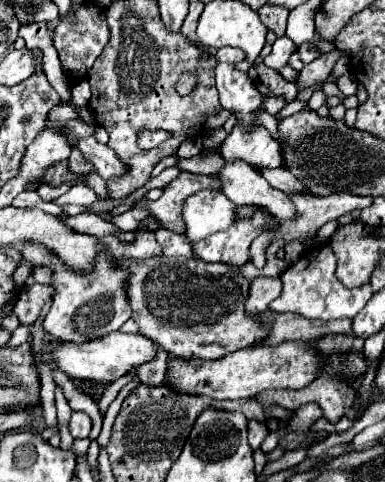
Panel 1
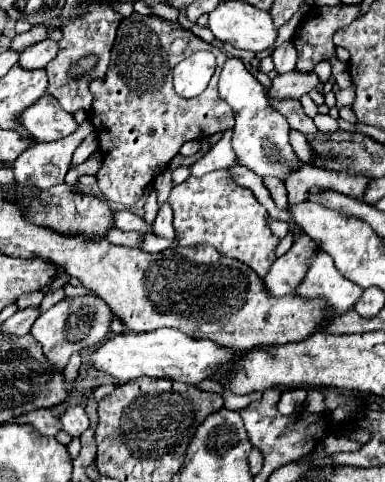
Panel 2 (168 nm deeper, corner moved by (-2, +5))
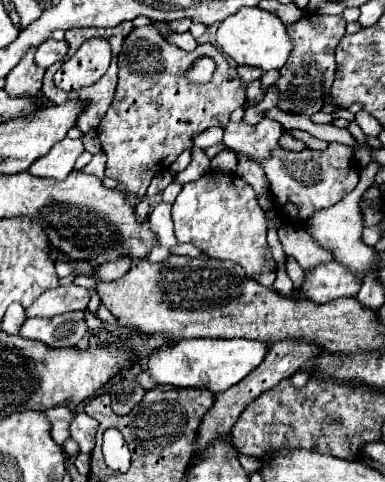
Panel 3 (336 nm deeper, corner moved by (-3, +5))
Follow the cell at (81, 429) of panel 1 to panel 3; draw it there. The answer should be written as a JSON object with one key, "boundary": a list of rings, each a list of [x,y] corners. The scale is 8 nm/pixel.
{"boundary":[[[76,413],[70,423],[70,437],[80,445],[82,453],[90,453],[94,447],[94,435],[98,431],[96,419],[88,413]]]}

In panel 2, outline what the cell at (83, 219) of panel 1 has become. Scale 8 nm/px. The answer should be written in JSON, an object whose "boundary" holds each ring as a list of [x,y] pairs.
{"boundary":[[[143,235],[143,245],[141,249],[143,251],[149,251],[149,253],[159,253],[167,247],[173,247],[171,241],[163,239],[163,237],[157,237],[157,235]]]}

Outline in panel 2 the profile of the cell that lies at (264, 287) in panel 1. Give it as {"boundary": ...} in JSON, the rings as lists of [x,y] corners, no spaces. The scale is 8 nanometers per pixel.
{"boundary":[[[301,235],[293,243],[293,247],[273,263],[271,271],[263,279],[267,285],[267,291],[271,291],[271,295],[275,297],[295,293],[295,289],[305,279],[311,259],[317,255],[317,251],[319,249],[315,241],[311,241],[307,235]]]}

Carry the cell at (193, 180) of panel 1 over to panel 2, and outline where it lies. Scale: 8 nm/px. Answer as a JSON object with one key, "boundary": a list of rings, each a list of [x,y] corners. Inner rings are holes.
{"boundary":[[[213,171],[203,177],[189,177],[181,185],[173,187],[169,197],[173,207],[173,227],[175,237],[181,247],[211,245],[221,255],[239,259],[247,263],[259,277],[267,275],[275,257],[275,247],[279,239],[271,233],[267,225],[267,211],[255,199],[251,189],[235,183],[227,171]],[[245,193],[245,197],[243,197]]]}

